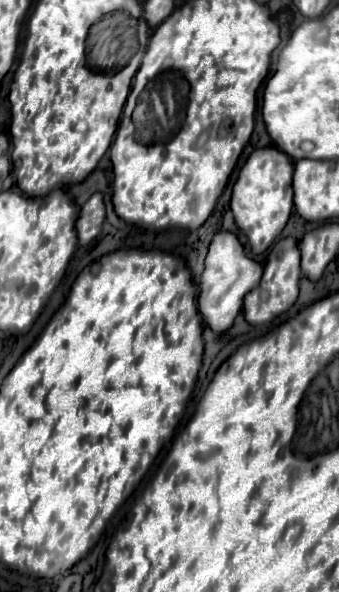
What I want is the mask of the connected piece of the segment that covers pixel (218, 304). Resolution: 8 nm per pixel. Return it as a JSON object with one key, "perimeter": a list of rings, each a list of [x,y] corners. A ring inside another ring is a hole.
{"perimeter":[[[232,232],[214,234],[204,264],[206,264],[206,268],[200,278],[198,310],[204,318],[204,322],[214,332],[224,332],[232,326],[236,314],[240,312],[244,296],[258,286],[258,280],[262,278],[262,266],[244,254],[244,246]]]}

